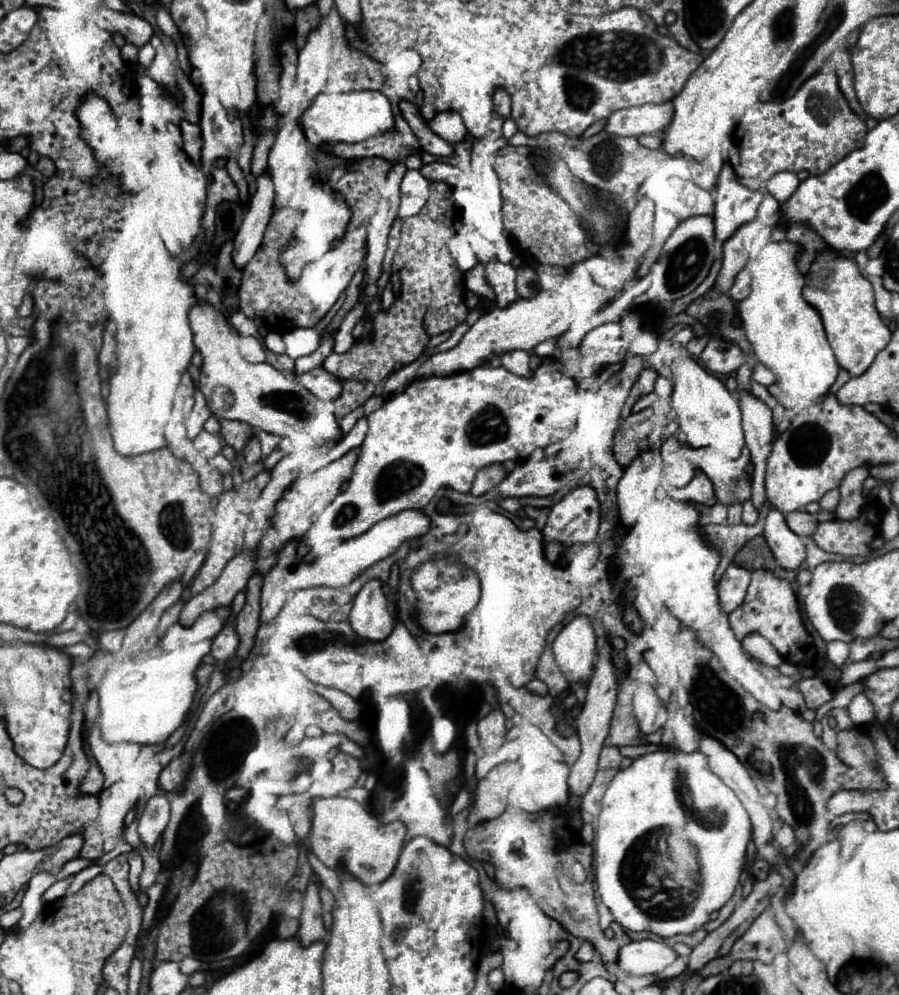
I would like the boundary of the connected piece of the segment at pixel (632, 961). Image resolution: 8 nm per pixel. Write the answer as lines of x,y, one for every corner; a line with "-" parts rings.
654,939
630,941
618,951
618,969
628,977
656,975
676,959
670,945

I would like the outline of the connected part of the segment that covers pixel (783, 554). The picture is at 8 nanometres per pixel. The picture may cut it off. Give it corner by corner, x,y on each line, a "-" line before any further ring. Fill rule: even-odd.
770,509
764,523
764,539
770,545
776,561
784,569
798,569
806,557
802,537
790,531
784,515
778,509

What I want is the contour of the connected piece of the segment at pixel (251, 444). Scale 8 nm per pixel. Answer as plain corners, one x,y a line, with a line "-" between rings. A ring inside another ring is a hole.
252,437
252,439
246,443
246,447
244,447
242,455
244,455
246,463
258,463
258,461
262,459
262,453
260,453
260,441
258,441
258,437

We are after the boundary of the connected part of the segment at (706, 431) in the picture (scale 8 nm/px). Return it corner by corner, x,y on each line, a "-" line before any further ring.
678,359
672,365
672,409
678,415
680,431
686,435
686,443
690,447
714,447
722,455
730,459
738,459
740,451
744,447
744,433
740,425
740,405
738,397
730,393
724,383
704,371
702,365
698,365
694,359

